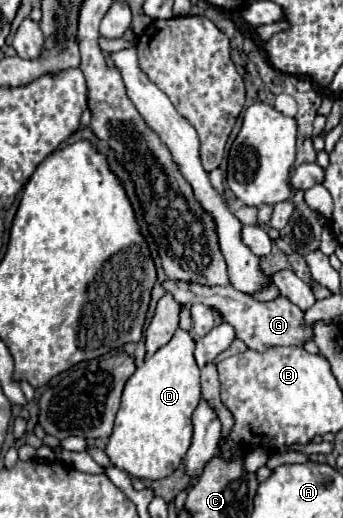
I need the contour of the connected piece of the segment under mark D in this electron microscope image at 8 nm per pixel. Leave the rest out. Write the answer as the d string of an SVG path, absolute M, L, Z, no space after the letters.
M179 328L171 342L147 358L125 384L115 430L105 452L117 468L135 478L161 480L171 476L189 448L193 434L189 420L201 400L199 366L193 358L193 350L195 342L191 334Z

